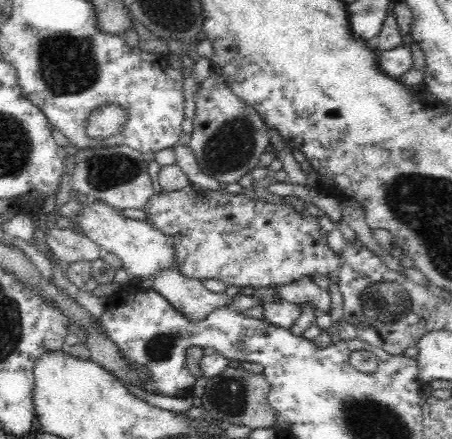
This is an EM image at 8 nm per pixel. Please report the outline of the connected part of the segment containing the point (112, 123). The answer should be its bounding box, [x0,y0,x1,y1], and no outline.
[86,105,127,138]

